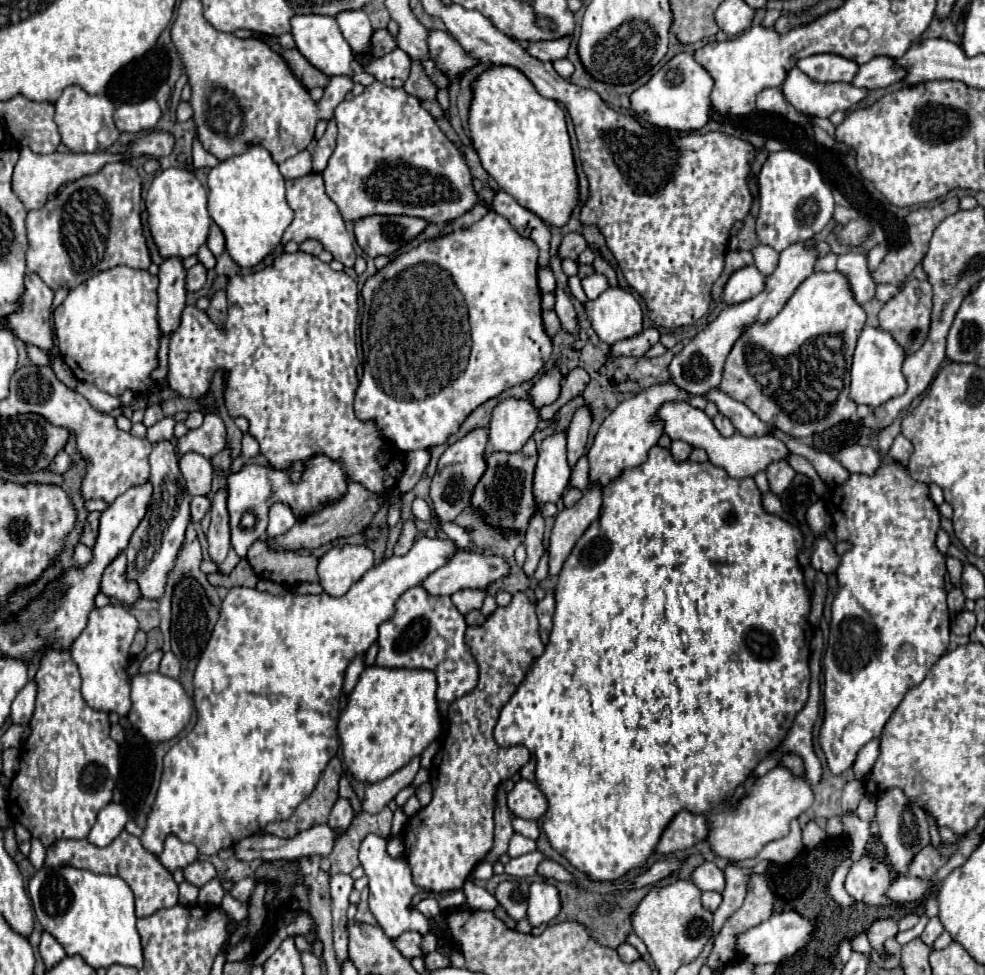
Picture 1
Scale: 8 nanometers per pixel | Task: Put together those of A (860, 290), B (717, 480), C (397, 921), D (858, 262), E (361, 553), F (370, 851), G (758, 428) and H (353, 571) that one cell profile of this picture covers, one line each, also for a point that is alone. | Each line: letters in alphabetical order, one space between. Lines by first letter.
A D
B
C F
E H
G

